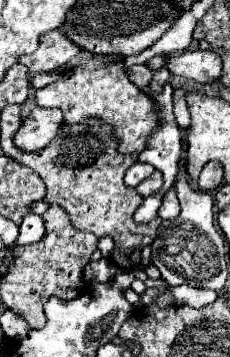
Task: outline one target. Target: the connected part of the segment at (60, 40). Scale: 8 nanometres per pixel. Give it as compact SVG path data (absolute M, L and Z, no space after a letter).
M52 30L40 36L40 46L34 54L20 56L20 64L24 64L30 72L54 72L56 68L62 68L68 60L72 60L82 50L76 48L68 38L64 38L62 32Z

